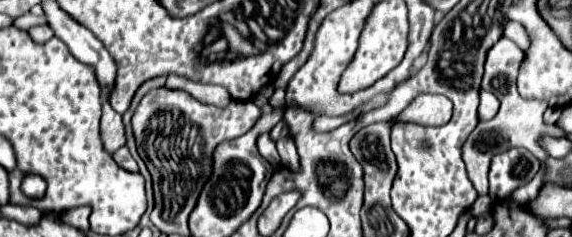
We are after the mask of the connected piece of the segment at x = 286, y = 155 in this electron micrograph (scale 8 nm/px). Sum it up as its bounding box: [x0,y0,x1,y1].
[277,136,299,171]

